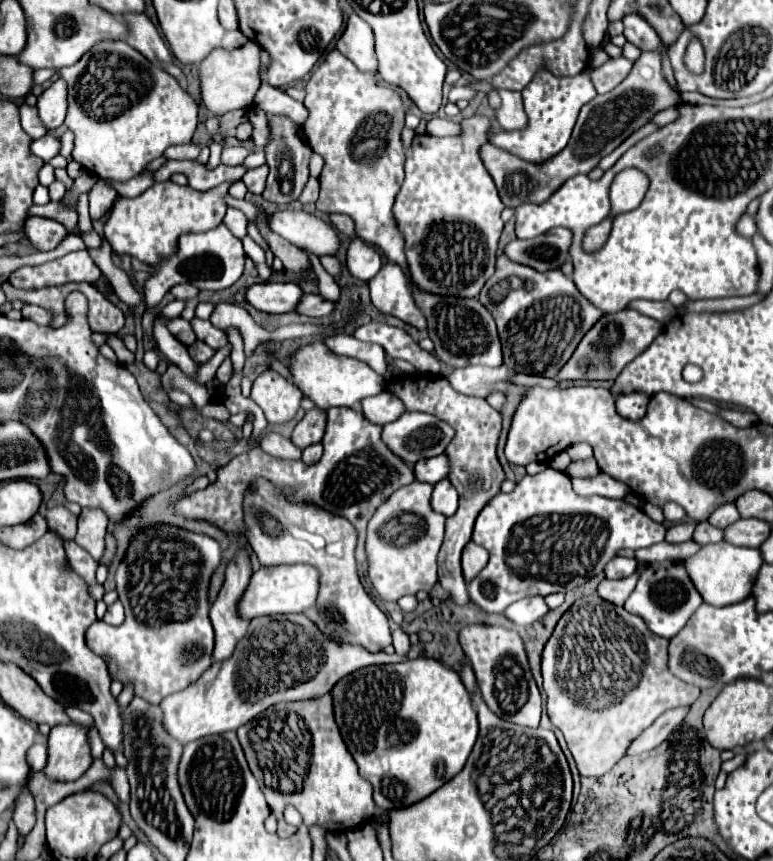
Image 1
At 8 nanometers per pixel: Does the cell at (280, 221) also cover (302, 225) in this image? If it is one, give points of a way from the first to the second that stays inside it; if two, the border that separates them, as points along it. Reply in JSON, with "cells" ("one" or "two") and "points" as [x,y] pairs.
{"cells":"one","points":[[289,228]]}

